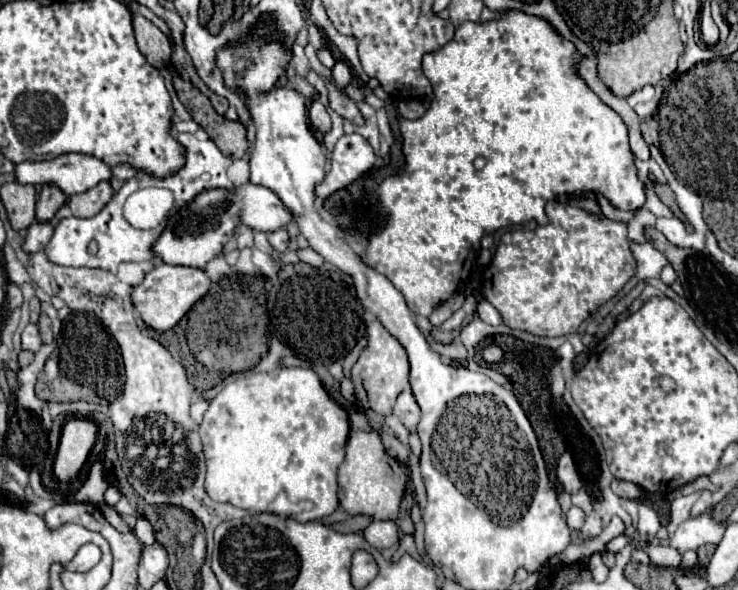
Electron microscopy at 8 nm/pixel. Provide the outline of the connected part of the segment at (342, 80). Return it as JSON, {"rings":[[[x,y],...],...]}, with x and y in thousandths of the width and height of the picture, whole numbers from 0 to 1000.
{"rings":[[[455,105],[455,108],[458,112],[453,112],[450,129],[453,129],[453,136],[455,136],[455,142],[461,149],[469,149],[474,142],[474,119],[472,119],[472,112],[466,105]]]}

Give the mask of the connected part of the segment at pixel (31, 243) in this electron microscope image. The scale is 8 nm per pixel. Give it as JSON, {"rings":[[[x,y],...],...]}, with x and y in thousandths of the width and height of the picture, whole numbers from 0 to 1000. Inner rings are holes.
{"rings":[[[43,376],[38,386],[38,397],[33,400],[30,410],[30,424],[35,431],[49,431],[51,424],[60,424],[60,417],[65,414],[68,400],[70,400],[70,383],[68,380],[57,380],[57,376]]]}

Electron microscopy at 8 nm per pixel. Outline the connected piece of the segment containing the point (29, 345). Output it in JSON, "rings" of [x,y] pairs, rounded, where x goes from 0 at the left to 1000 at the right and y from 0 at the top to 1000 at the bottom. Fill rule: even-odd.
{"rings":[[[38,549],[30,563],[30,593],[41,593],[41,597],[51,597],[57,586],[54,566],[51,566],[51,553],[49,549]]]}

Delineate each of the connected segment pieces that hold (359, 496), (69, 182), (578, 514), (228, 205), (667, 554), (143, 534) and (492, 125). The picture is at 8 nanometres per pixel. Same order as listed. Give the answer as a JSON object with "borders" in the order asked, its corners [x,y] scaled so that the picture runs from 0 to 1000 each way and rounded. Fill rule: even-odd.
{"borders":[[[[477,732],[469,756],[469,776],[458,793],[458,844],[461,858],[482,875],[499,871],[504,881],[537,881],[542,847],[553,817],[547,790],[528,776],[509,732]]],[[[87,261],[87,264],[79,264],[79,268],[73,268],[73,271],[30,275],[30,278],[22,281],[19,292],[22,292],[22,308],[27,308],[27,312],[57,312],[57,315],[73,312],[73,315],[79,315],[89,332],[98,332],[98,329],[122,322],[122,319],[127,319],[133,308],[149,305],[149,298],[152,298],[149,281],[144,281],[138,271],[133,271],[133,268],[127,268],[127,264],[117,264],[117,261]]],[[[775,858],[770,868],[767,868],[767,888],[772,892],[772,898],[786,898],[789,888],[791,888],[791,868],[780,858]]],[[[328,312],[317,322],[276,322],[274,329],[268,329],[268,336],[263,336],[263,342],[241,353],[228,369],[222,393],[209,410],[209,434],[225,447],[276,458],[285,441],[295,437],[304,427],[306,410],[317,403],[325,380],[339,390],[371,393],[377,386],[385,386],[390,376],[396,376],[396,363],[385,353],[379,336],[358,315]]],[[[875,922],[873,936],[881,942],[881,949],[892,959],[902,959],[902,963],[919,963],[921,956],[921,936],[908,929],[908,925],[883,925]]],[[[190,878],[190,881],[187,881],[182,905],[187,908],[187,915],[190,915],[192,922],[209,922],[209,919],[211,919],[211,915],[209,915],[206,892],[201,888],[201,881],[198,881],[198,878]]],[[[691,17],[683,20],[678,34],[667,34],[667,37],[629,37],[615,64],[596,81],[593,88],[577,92],[572,102],[572,119],[577,125],[577,132],[583,136],[585,149],[588,149],[588,173],[580,183],[580,190],[566,200],[566,203],[547,203],[539,195],[542,203],[542,224],[547,234],[547,264],[549,283],[547,292],[527,298],[512,315],[509,329],[512,329],[512,342],[523,363],[522,383],[501,397],[496,424],[488,431],[491,444],[496,444],[496,451],[507,454],[509,461],[520,464],[534,485],[537,492],[545,495],[553,522],[561,532],[569,536],[583,536],[585,525],[604,512],[621,488],[623,481],[634,471],[640,444],[648,434],[650,424],[650,403],[661,393],[669,393],[675,386],[686,386],[694,380],[710,380],[726,369],[729,380],[740,380],[740,359],[737,349],[743,339],[751,336],[762,336],[762,332],[786,332],[794,325],[805,325],[805,329],[816,329],[821,332],[829,349],[840,353],[840,356],[864,356],[873,349],[875,332],[873,332],[873,312],[864,305],[862,298],[862,281],[856,271],[856,254],[851,244],[851,224],[848,224],[848,210],[843,207],[843,200],[827,183],[821,180],[797,146],[794,139],[780,125],[780,105],[786,102],[780,81],[775,71],[764,68],[740,34],[726,31],[726,27],[715,27],[710,20],[702,17]],[[653,264],[659,271],[659,281],[648,292],[642,288],[642,271]]]]}

